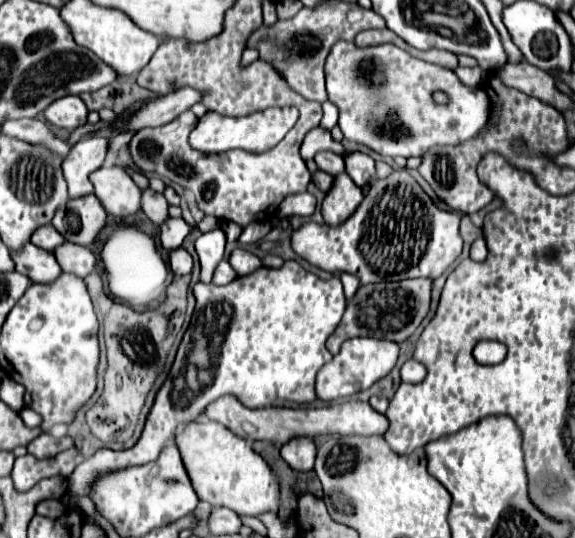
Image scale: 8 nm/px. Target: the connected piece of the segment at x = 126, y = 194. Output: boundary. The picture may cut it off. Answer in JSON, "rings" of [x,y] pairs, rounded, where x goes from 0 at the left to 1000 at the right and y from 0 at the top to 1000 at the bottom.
{"rings":[[[179,309],[158,327],[165,346],[165,364],[200,405],[217,405],[245,390],[245,349],[228,335],[228,327],[207,309]]]}

